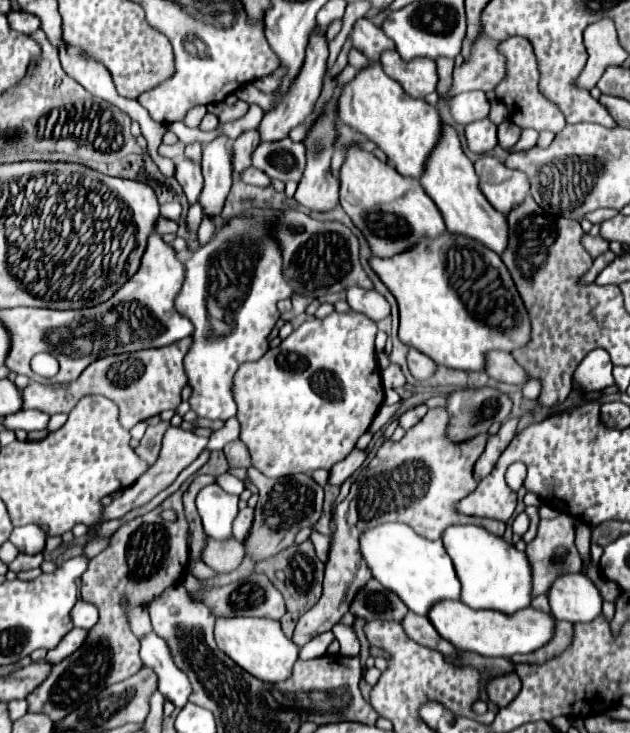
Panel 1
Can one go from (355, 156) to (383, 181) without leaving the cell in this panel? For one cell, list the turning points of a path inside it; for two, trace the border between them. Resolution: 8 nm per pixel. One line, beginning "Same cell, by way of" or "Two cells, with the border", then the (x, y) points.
Same cell, by way of (368, 169)

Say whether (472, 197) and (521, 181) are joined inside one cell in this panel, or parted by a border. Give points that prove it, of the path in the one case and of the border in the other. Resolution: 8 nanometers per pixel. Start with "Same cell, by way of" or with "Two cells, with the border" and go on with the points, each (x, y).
Two cells, with the border (474, 164), (476, 174), (479, 176), (478, 186), (480, 187), (480, 192), (484, 194), (486, 200), (498, 212), (507, 217)

